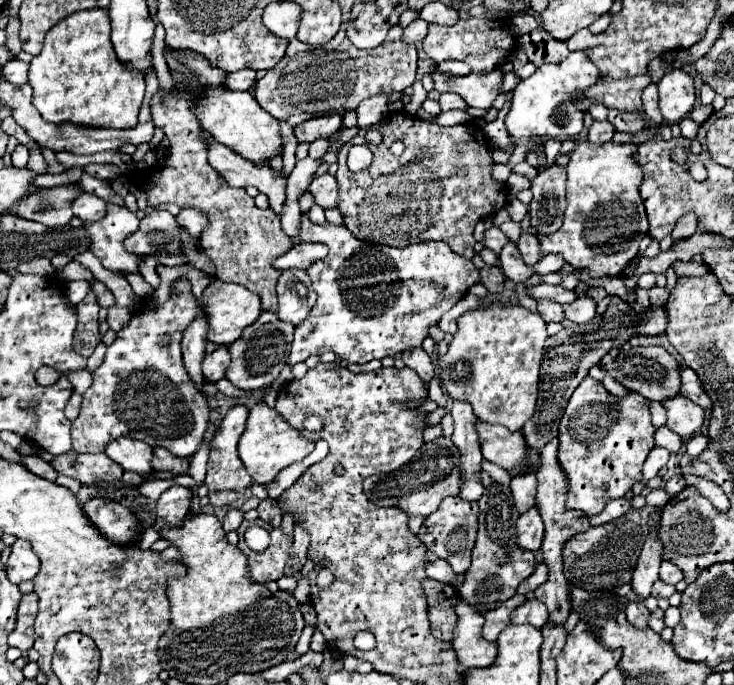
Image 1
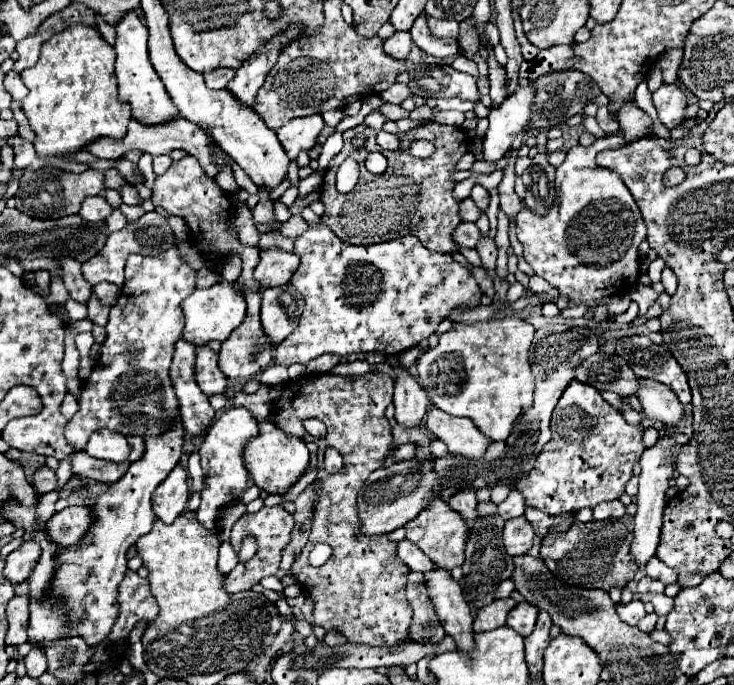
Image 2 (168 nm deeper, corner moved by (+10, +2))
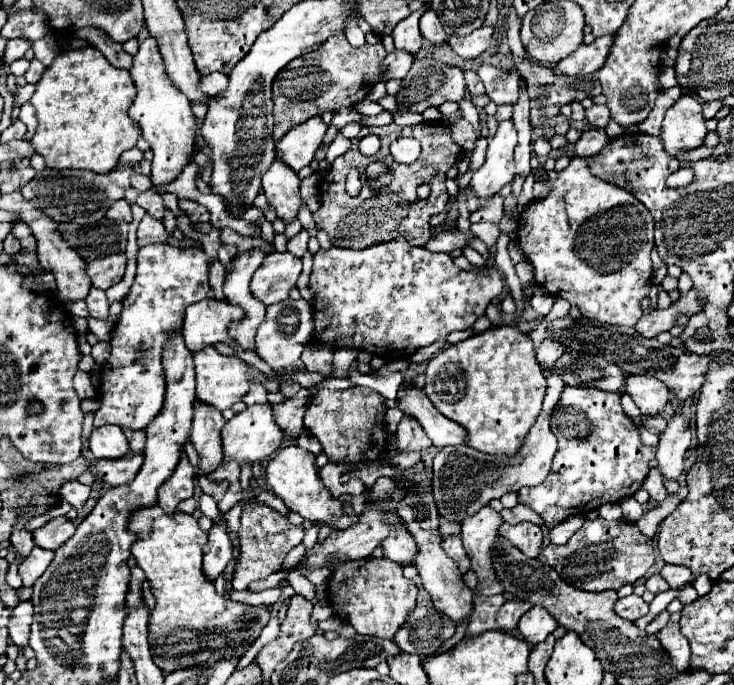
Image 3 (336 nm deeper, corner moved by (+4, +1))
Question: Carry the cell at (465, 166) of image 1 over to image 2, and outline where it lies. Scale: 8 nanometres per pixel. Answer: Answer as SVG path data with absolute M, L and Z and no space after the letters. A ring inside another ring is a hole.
M428 121L416 129L410 129L406 133L396 133L396 135L402 141L402 151L400 153L382 151L388 159L388 169L384 175L372 175L364 169L364 161L368 153L378 151L376 131L366 125L358 125L354 129L344 131L344 147L328 163L328 169L324 173L324 181L320 187L320 201L324 203L322 223L326 223L326 227L330 227L340 241L350 245L372 245L372 243L390 241L402 235L414 235L430 251L450 253L452 249L458 247L452 241L452 231L460 223L458 203L452 197L452 189L454 189L452 173L456 171L454 169L456 161L470 149L470 139L460 127L440 125L436 121ZM360 131L366 135L368 143L364 149L354 149L350 145L350 139ZM420 139L426 139L436 147L436 151L428 159L412 157L408 153L410 143ZM346 157L352 157L358 161L360 181L350 193L342 195L336 191L334 181L336 181L336 169Z

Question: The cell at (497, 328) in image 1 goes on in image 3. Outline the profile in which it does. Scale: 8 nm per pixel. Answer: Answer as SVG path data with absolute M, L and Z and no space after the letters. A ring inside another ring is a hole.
M498 326L488 328L482 334L474 334L462 342L456 342L438 354L434 354L426 364L426 396L430 402L450 420L466 428L466 444L488 454L506 454L510 456L520 448L530 426L536 422L536 416L542 410L542 398L546 390L546 378L536 362L534 344L530 336L522 334L516 326Z

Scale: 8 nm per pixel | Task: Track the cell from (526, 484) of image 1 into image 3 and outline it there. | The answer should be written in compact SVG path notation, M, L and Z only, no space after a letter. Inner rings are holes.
M518 504L518 506L510 508L510 510L502 510L500 514L502 514L504 522L508 522L508 524L520 524L520 522L542 524L542 518L540 518L532 508L524 506L524 504Z

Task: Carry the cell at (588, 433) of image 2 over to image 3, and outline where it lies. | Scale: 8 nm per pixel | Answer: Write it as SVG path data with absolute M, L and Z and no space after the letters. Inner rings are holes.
M566 386L552 416L552 432L558 438L558 452L552 462L552 470L538 486L526 486L518 490L520 504L538 512L548 528L570 516L586 516L590 510L600 508L606 502L620 502L632 496L648 474L648 462L654 458L654 446L644 446L634 422L624 414L620 406L620 394L600 392L598 388L572 388Z

